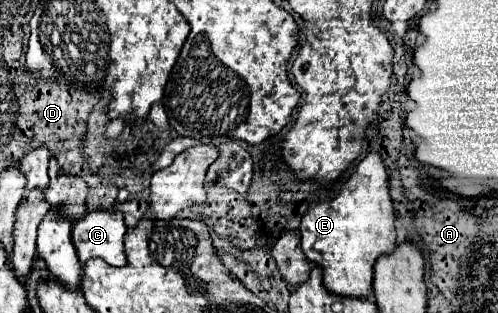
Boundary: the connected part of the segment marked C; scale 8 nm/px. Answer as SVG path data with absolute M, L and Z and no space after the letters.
M110 211L86 213L72 227L72 243L82 265L88 259L100 257L112 267L124 267L128 261L124 251L124 235L126 225L122 213Z

